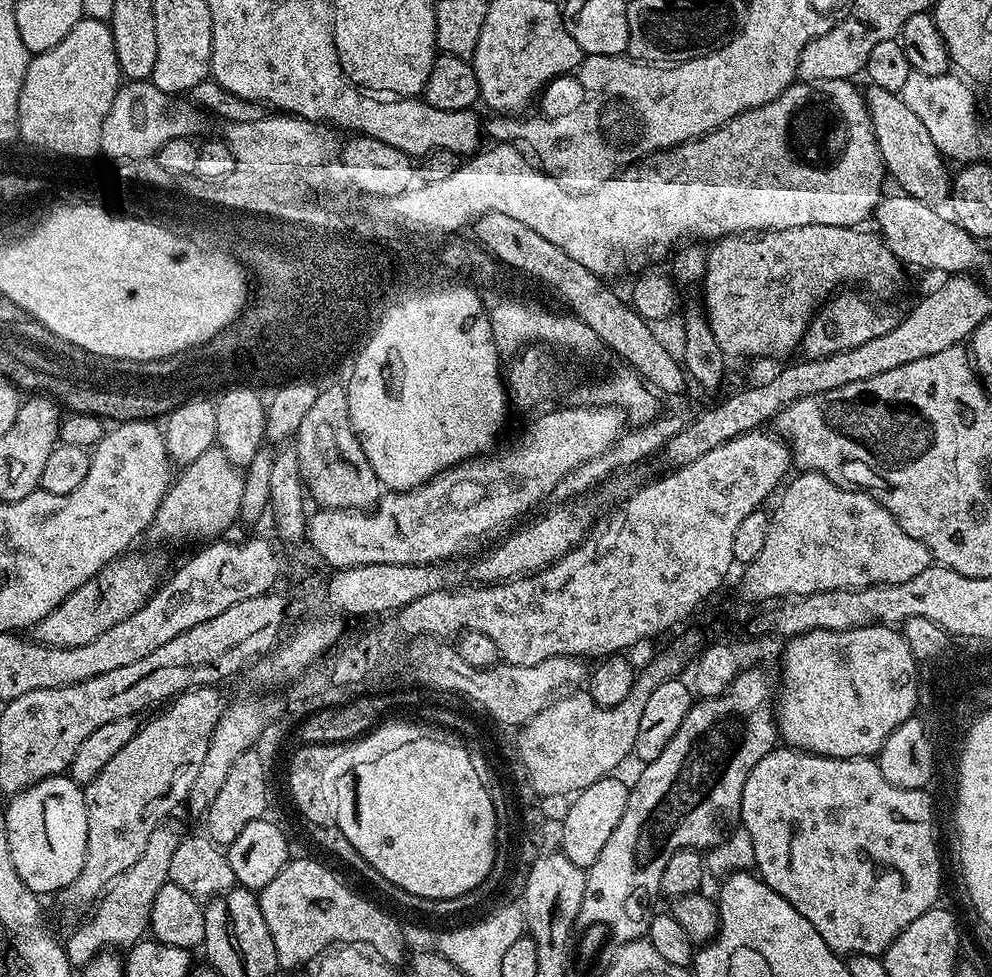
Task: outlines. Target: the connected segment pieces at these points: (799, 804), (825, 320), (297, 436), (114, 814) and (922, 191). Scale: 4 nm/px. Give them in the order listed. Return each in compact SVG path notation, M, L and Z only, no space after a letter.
M777 746L750 770L746 778L746 786L742 786L742 806L740 807L739 823L750 834L750 842L754 842L754 865L755 871L760 879L765 880L772 889L818 934L822 934L822 942L830 946L830 950L847 958L858 954L868 954L870 956L880 956L926 910L937 907L940 896L940 852L936 849L936 832L932 829L932 800L929 793L923 788L906 790L898 786L890 786L886 778L882 778L882 770L876 765L875 759L866 756L855 756L854 758L834 758L833 756L815 756L812 752L802 752L799 748L789 748L787 746Z
M840 290L828 297L808 323L804 331L802 352L807 359L822 359L840 351L853 350L872 338L894 330L898 315L892 308L875 308L860 290Z
M343 387L317 391L314 406L302 418L302 426L294 433L296 457L300 463L300 478L304 482L307 495L317 500L320 508L359 508L368 510L382 495L382 485L378 474L368 465L366 454L360 446L360 440L348 420L348 393Z
M209 686L180 693L160 710L165 712L157 711L149 724L148 721L141 723L138 734L134 734L84 788L86 858L74 882L62 893L62 899L70 907L87 909L95 905L104 887L142 858L150 834L167 821L164 819L179 804L181 807L187 801L190 786L194 786L194 778L198 778L202 758L206 758L214 726L218 726L218 718L226 707L216 691Z
M868 84L863 89L864 104L870 114L872 133L878 142L880 157L884 159L887 175L896 179L901 193L925 202L947 201L950 196L950 171L945 157L941 156L938 146L930 139L926 126L922 126L918 114L906 106L900 93L882 90L882 86Z

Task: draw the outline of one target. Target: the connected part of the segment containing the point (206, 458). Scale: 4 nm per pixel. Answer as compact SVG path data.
M213 446L206 454L198 454L179 469L180 477L168 485L168 492L152 520L150 536L168 544L180 544L193 536L199 542L212 542L225 535L224 531L239 517L244 472L233 465L220 447Z

